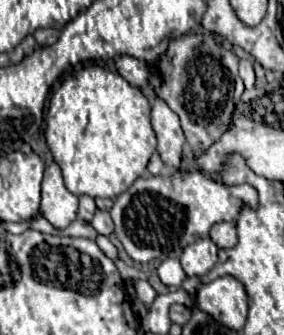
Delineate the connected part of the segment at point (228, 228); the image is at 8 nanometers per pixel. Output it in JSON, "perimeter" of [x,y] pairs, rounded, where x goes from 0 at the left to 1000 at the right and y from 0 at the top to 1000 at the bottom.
{"perimeter":[[[768,663],[739,681],[739,710],[768,740],[817,740],[831,728],[831,663]]]}

